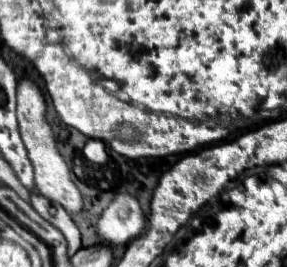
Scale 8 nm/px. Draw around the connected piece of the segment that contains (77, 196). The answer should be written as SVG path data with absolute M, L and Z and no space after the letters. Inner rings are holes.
M22 79L18 83L18 123L20 123L22 141L24 141L26 149L28 149L28 157L32 161L32 165L34 165L38 191L48 201L54 201L60 207L64 207L70 215L72 213L80 213L80 211L84 211L84 197L82 197L82 193L78 191L78 187L70 179L68 165L62 159L62 155L58 153L58 149L56 149L56 141L54 141L50 125L44 119L44 113L46 113L46 101L44 101L40 89L32 81Z

